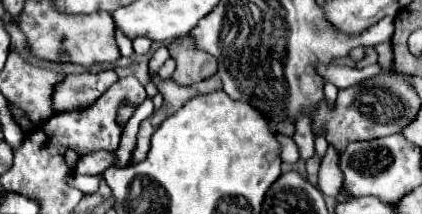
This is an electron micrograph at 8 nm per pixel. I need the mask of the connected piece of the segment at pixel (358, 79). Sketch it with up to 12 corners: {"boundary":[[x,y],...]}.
{"boundary":[[319,64],[317,72],[341,90],[361,84],[383,70],[379,64],[367,68],[343,64]]}

